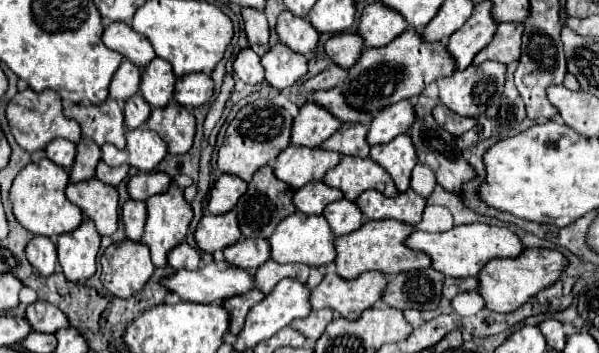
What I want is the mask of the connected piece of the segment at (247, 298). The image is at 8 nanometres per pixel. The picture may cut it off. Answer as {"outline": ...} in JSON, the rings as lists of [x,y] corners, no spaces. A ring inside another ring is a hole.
{"outline":[[[252,289],[244,295],[236,295],[236,297],[230,297],[222,303],[222,307],[230,313],[230,333],[232,335],[238,335],[240,329],[244,327],[244,319],[246,319],[246,313],[264,299],[264,293],[258,291],[258,289]]]}

